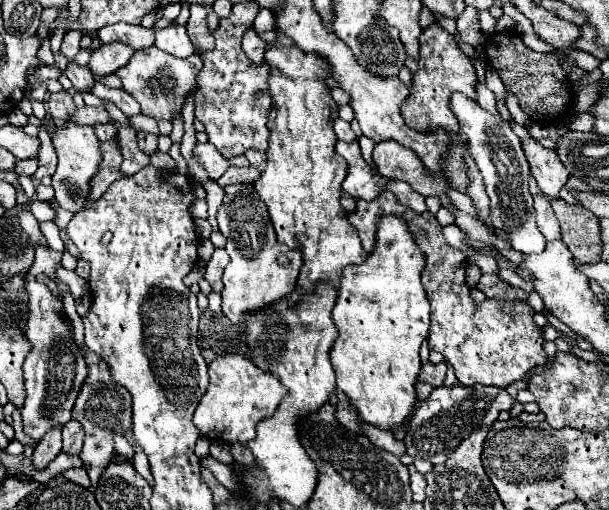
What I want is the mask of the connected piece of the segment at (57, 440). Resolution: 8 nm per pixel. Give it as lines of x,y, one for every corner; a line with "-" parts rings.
52,428
38,444
38,448
32,454
32,462
34,468
42,470
48,466
48,462
52,462
58,454
60,454
60,446
62,446
62,436
60,436
60,428

